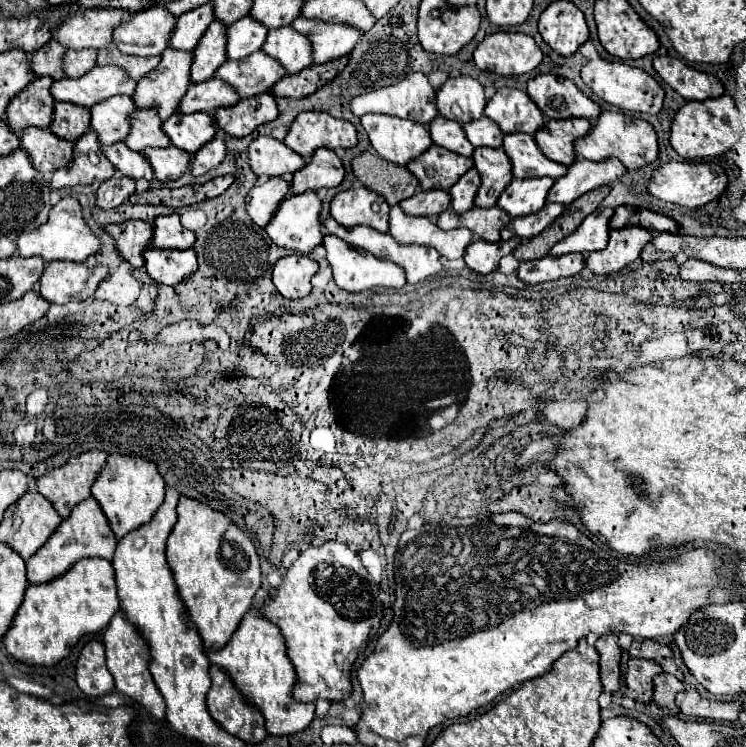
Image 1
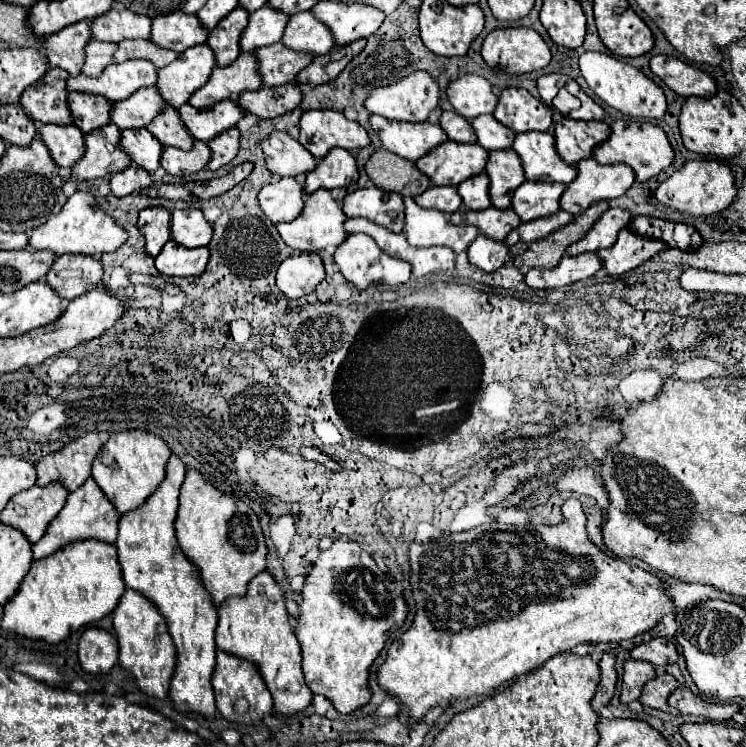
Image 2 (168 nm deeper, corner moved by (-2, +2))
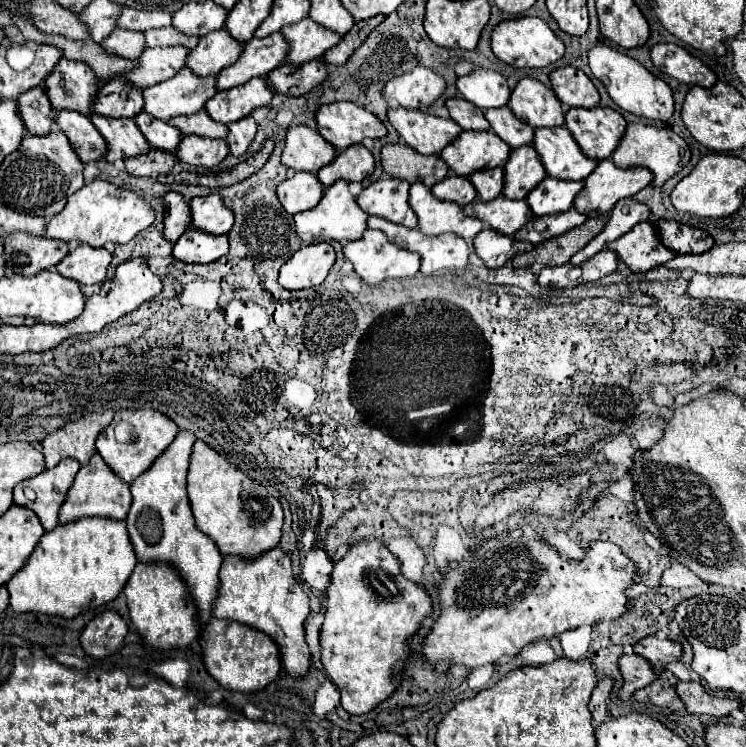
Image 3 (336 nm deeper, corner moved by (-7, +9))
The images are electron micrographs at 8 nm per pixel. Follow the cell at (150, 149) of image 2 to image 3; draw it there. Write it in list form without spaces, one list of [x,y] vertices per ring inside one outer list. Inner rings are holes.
[[[140,112],[136,118],[136,124],[138,128],[142,130],[142,134],[146,136],[146,140],[154,146],[154,148],[162,148],[162,150],[168,150],[168,152],[174,152],[182,140],[182,132],[164,122],[164,120],[158,120],[154,116],[150,116],[148,112]]]

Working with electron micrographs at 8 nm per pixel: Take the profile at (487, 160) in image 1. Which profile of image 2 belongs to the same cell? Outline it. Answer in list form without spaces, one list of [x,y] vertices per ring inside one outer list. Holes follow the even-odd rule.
[[[513,149],[489,151],[485,173],[489,175],[491,181],[489,185],[491,205],[497,209],[511,207],[513,191],[525,181],[525,173],[517,153]]]

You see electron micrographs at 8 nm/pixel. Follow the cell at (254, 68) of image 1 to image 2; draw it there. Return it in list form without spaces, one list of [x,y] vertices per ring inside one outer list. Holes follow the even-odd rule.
[[[283,43],[259,47],[257,51],[253,51],[253,55],[259,65],[261,83],[265,87],[293,83],[297,73],[313,61],[311,55],[297,55],[297,51],[289,51]]]

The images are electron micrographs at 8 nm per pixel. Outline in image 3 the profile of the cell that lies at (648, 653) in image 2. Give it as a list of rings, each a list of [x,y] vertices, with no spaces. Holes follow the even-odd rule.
[[[646,636],[634,644],[634,652],[646,658],[656,674],[660,674],[666,664],[682,658],[682,646],[674,640],[660,640],[658,636]]]

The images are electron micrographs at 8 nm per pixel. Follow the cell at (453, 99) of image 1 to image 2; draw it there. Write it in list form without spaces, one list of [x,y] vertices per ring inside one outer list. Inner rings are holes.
[[[463,75],[447,87],[447,99],[453,109],[467,121],[483,113],[493,113],[497,97],[491,91],[491,83],[481,75]]]

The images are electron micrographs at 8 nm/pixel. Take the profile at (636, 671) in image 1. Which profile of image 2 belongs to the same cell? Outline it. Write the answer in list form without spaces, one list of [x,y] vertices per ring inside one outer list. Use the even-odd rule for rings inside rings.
[[[635,659],[625,661],[623,669],[625,669],[625,675],[623,675],[623,687],[621,687],[621,701],[631,703],[641,697],[643,685],[651,681],[657,675],[657,671],[651,663],[635,661]]]

